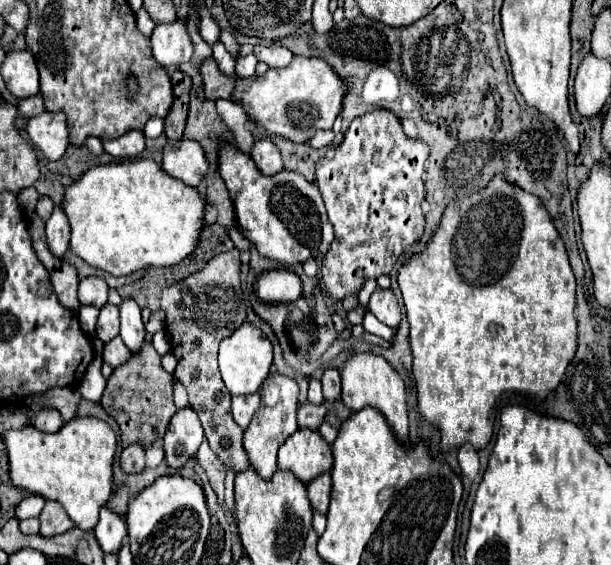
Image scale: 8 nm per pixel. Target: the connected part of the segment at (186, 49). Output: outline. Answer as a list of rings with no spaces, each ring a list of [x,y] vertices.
[[[185,18],[171,24],[157,24],[151,34],[151,52],[155,62],[165,70],[189,62],[193,56],[193,44],[185,30]]]

